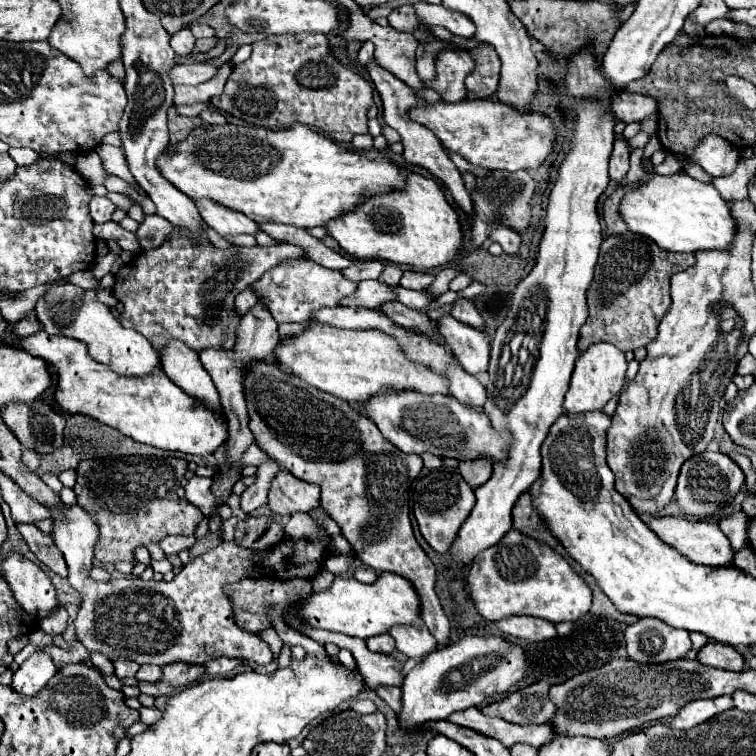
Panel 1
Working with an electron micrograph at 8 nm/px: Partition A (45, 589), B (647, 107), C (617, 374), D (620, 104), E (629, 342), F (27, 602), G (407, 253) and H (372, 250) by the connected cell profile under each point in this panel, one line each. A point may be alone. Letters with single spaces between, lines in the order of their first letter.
A F
B D
C
E
G H

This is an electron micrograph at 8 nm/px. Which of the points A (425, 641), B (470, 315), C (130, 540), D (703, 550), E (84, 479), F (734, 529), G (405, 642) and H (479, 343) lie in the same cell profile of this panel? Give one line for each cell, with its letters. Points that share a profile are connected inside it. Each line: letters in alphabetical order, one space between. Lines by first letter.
A G
B
C E
D
F
H

